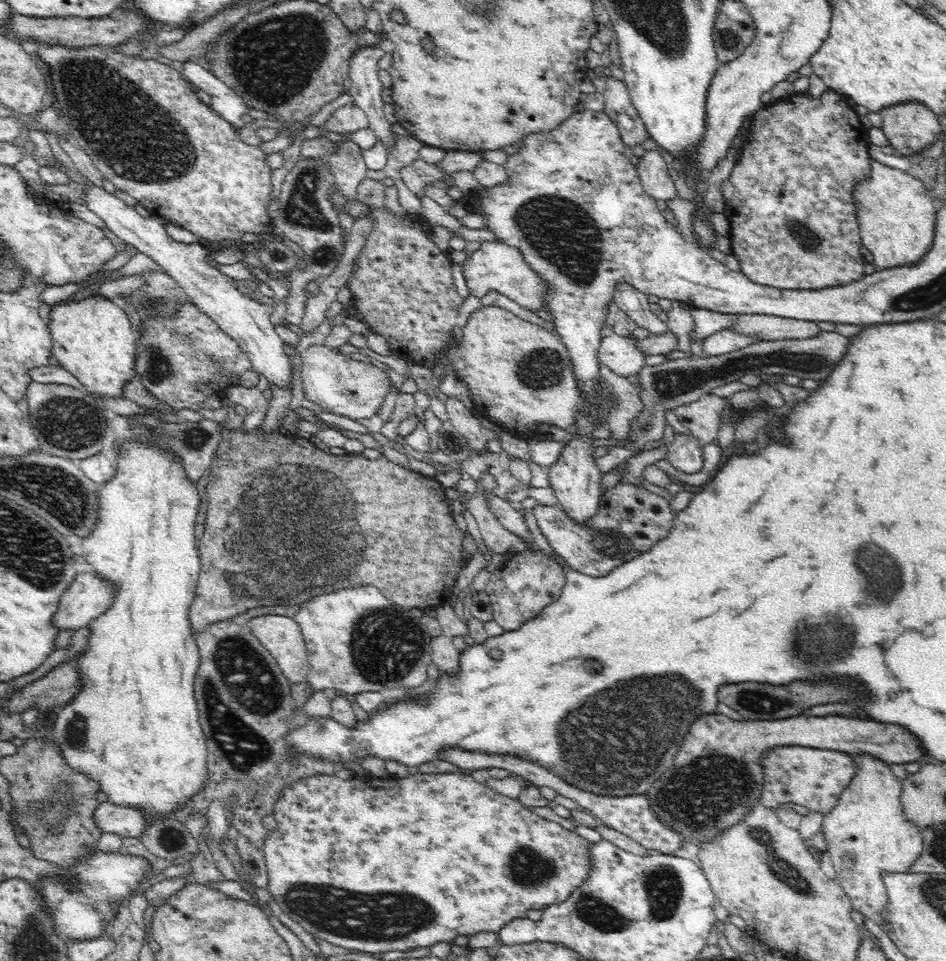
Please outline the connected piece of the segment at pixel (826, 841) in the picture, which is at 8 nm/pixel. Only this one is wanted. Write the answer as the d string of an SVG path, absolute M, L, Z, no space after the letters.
M853 755L855 774L839 800L826 812L821 845L832 861L837 880L853 908L885 930L888 901L882 872L908 873L924 850L923 828L907 822L899 806L902 781L872 755Z

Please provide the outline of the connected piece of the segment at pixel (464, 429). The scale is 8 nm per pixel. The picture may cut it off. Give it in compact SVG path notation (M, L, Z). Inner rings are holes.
M458 397L446 399L445 407L448 411L448 421L462 436L466 437L472 450L476 450L480 455L487 453L488 438L483 434L488 434L488 432L484 430L484 427L482 428L477 414L465 406Z

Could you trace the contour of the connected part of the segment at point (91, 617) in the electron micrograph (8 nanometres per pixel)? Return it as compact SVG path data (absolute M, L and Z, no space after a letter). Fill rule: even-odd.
M76 573L73 578L70 588L60 598L62 604L58 606L58 612L54 618L54 620L58 620L58 628L68 628L70 632L78 631L83 627L91 627L93 622L102 616L102 612L106 612L106 608L110 608L115 593L113 584L96 573Z

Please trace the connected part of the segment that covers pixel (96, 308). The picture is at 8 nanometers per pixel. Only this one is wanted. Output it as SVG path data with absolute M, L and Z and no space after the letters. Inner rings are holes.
M106 297L61 301L50 313L52 355L85 386L95 398L122 397L125 384L137 378L134 362L138 335L119 301Z

